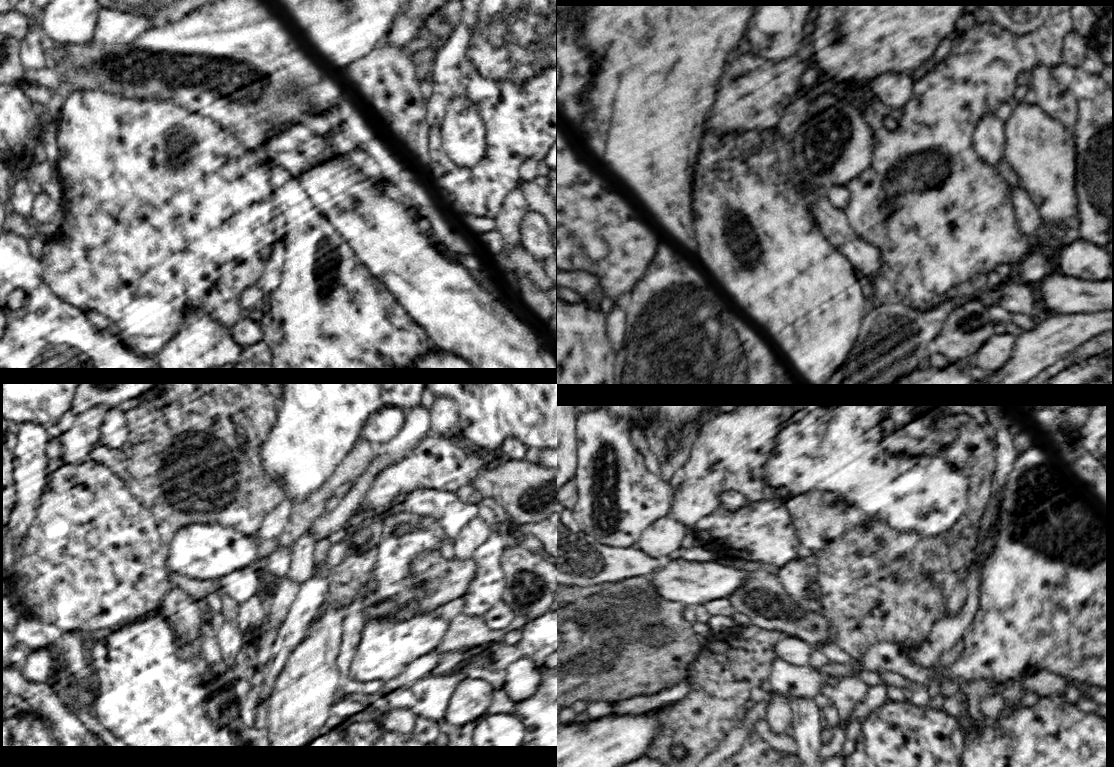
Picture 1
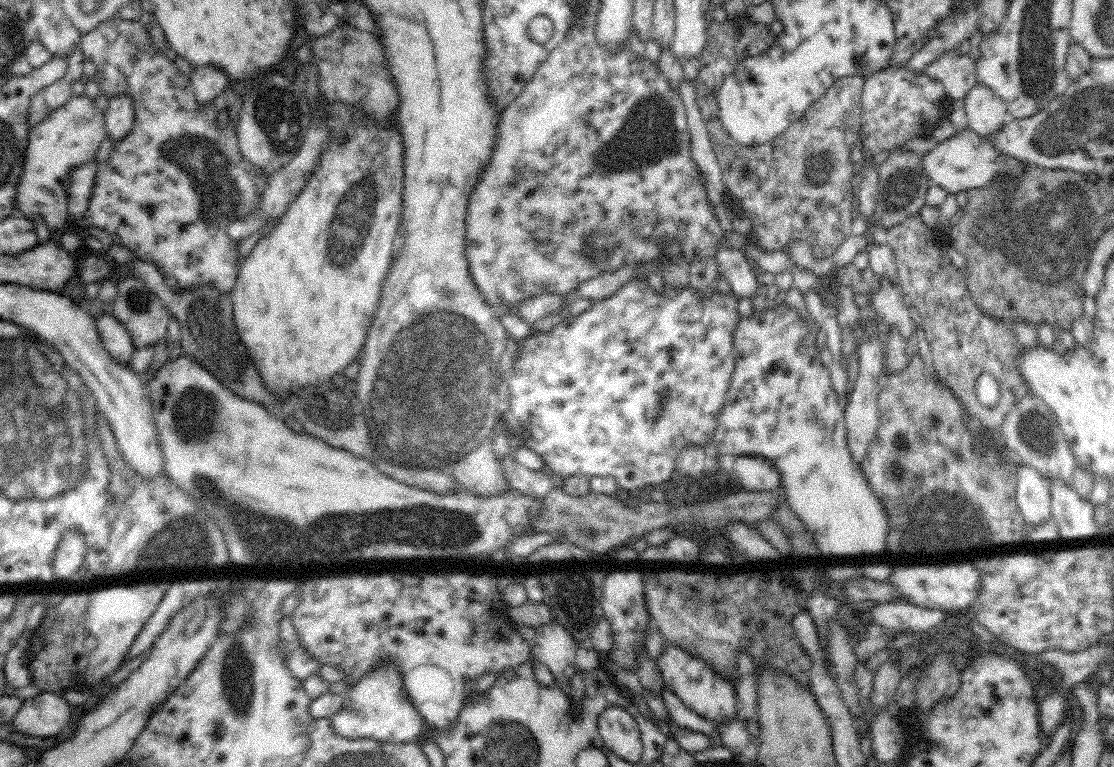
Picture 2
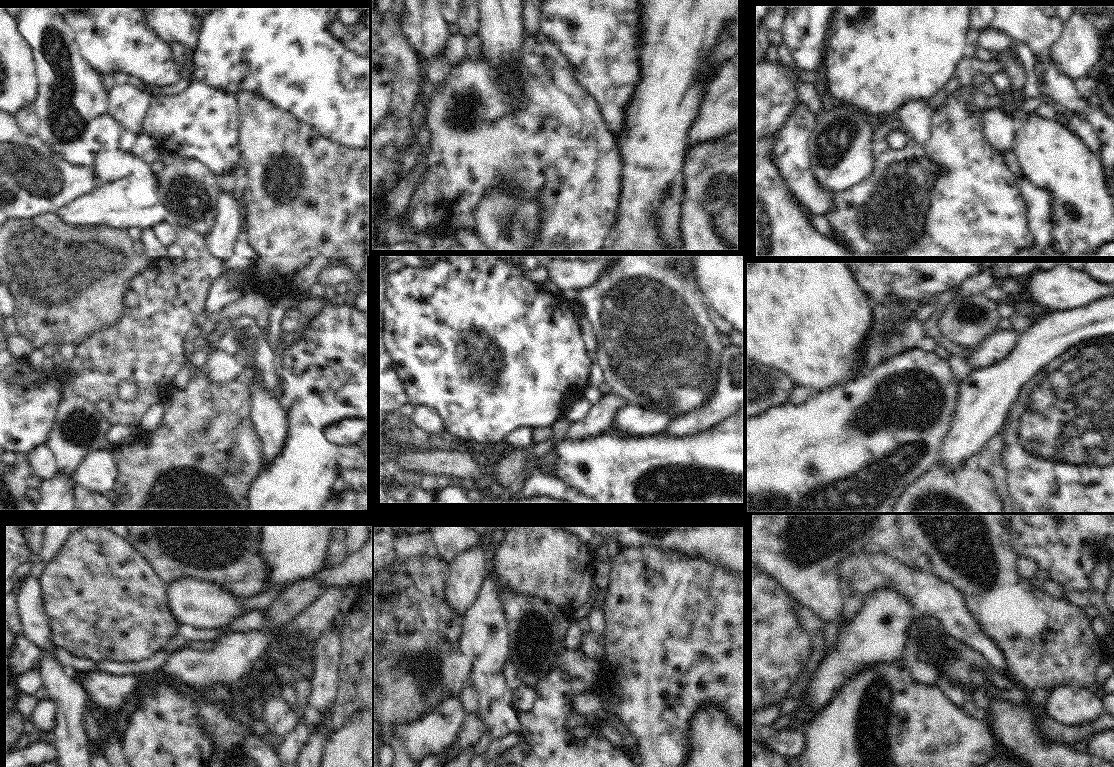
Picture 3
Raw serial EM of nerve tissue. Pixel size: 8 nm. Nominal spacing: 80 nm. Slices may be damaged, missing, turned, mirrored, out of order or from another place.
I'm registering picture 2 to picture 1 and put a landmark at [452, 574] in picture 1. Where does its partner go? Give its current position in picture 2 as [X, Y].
[653, 582]

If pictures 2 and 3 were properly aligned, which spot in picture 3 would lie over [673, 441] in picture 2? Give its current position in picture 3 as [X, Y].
[444, 395]

